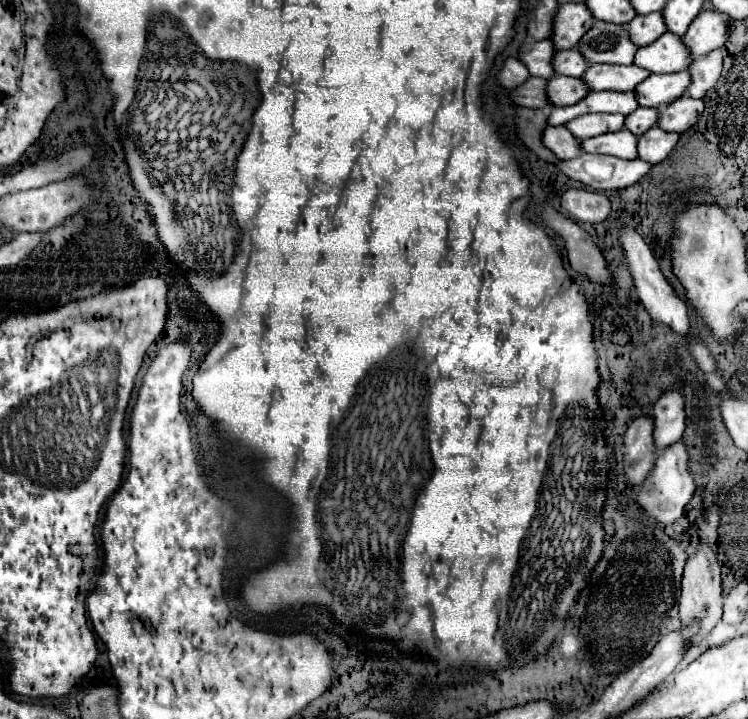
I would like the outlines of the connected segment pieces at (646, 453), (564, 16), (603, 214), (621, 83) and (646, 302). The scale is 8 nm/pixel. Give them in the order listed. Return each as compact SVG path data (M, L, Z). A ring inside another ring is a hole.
M637 418L623 434L623 470L629 486L639 486L655 462L655 444L651 442L651 418Z
M559 4L549 40L555 50L573 48L575 42L587 32L587 26L593 26L593 18L585 4Z
M569 188L563 192L561 208L581 222L603 222L611 212L611 204L605 194L583 188Z
M635 64L631 66L589 66L581 80L587 84L589 90L599 92L599 90L615 90L615 92L627 92L635 90L635 86L647 78L647 70L639 70Z
M623 228L623 230L619 230L619 246L623 248L623 254L625 254L625 258L627 258L627 268L629 268L629 274L631 274L631 278L633 278L637 296L639 296L639 300L643 302L643 306L649 310L651 318L657 320L657 322L667 324L673 332L687 336L689 330L691 330L691 320L689 320L687 304L675 296L673 288L669 286L669 282L667 282L665 276L661 274L659 264L657 264L653 252L649 250L649 246L645 244L645 240L643 240L635 230Z

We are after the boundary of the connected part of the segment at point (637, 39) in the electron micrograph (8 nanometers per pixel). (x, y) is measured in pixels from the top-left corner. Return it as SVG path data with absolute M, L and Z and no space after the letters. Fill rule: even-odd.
M651 12L645 16L635 16L627 24L627 34L629 34L629 40L635 42L635 46L649 46L655 38L665 34L661 14Z

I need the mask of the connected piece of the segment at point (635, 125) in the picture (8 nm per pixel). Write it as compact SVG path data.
M637 108L629 116L625 116L625 128L629 132L633 132L635 136L641 136L651 126L655 126L655 118L657 118L657 110L655 108Z

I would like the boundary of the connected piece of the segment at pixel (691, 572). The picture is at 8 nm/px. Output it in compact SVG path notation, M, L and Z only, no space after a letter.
M699 546L697 552L691 554L687 564L685 564L685 572L683 572L683 580L681 580L681 598L679 598L679 618L681 618L683 628L687 628L695 622L699 624L699 632L687 642L689 648L699 646L701 638L705 634L709 634L715 628L715 624L721 620L721 616L723 616L721 592L723 592L723 588L721 588L721 564L709 546Z

